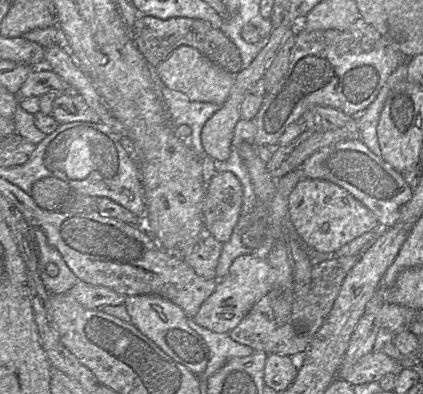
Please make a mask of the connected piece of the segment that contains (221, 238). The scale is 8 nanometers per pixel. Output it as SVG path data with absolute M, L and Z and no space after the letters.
M218 172L211 179L203 204L205 233L222 244L229 241L241 216L243 188L232 172Z

